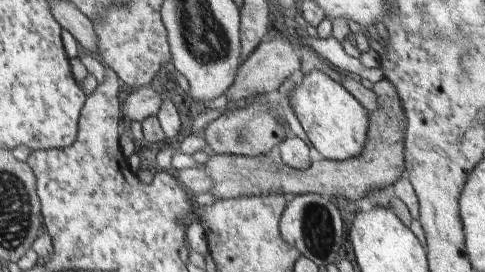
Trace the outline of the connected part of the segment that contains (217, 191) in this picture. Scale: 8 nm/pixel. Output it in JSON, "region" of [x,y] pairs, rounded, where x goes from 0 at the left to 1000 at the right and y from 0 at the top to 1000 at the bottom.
{"region":[[[781,301],[781,346],[790,346],[790,397],[761,408],[761,485],[748,566],[720,588],[666,585],[633,625],[604,625],[573,577],[571,563],[540,574],[449,566],[429,581],[423,632],[439,654],[431,713],[445,739],[487,728],[509,713],[621,717],[652,710],[664,721],[707,721],[726,739],[761,721],[769,699],[790,699],[810,680],[833,640],[831,485],[835,430],[814,320],[806,301]]]}

